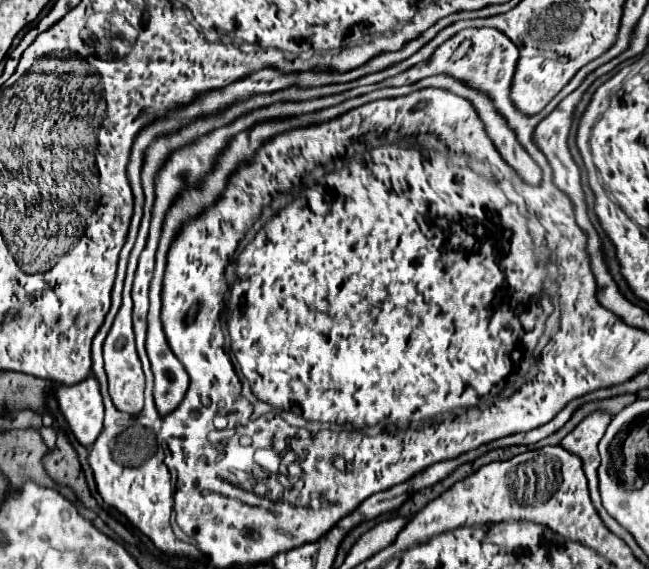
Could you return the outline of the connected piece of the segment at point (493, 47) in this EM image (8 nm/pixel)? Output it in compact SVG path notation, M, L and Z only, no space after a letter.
M463 29L459 31L455 37L451 37L449 41L445 41L429 61L415 65L407 71L403 71L397 77L391 77L387 81L375 83L375 85L367 85L367 87L357 87L353 89L353 97L369 93L373 89L383 89L383 87L399 87L405 85L405 81L411 77L411 83L423 79L423 77L431 77L431 75L449 75L461 83L465 83L471 89L477 89L481 93L485 93L493 103L497 103L497 93L501 93L501 89L507 89L515 71L515 63L519 59L519 49L497 29Z

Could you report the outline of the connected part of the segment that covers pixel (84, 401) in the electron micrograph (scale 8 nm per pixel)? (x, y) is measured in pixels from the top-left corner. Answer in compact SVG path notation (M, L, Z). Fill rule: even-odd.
M89 377L77 385L59 385L55 397L77 441L89 447L103 427L103 401L97 379Z

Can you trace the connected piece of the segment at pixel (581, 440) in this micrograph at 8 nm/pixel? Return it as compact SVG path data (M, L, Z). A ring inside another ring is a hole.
M595 411L589 417L585 417L563 441L561 445L579 455L583 459L583 467L585 467L585 475L589 481L589 493L591 493L591 501L595 505L595 509L599 511L603 523L615 533L615 529L623 529L601 505L601 497L599 497L599 481L597 481L597 467L599 467L599 451L597 445L601 441L601 437L605 435L607 425L611 423L611 415L607 411Z

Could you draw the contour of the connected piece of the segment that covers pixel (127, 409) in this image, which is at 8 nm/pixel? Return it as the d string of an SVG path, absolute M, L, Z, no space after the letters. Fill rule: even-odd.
M125 295L123 305L115 317L115 323L103 343L103 357L105 357L105 371L109 379L109 395L115 403L115 407L123 413L137 415L143 409L143 389L145 389L145 375L141 369L141 361L135 349L135 333L133 333L133 323L131 323L131 307L133 299Z

